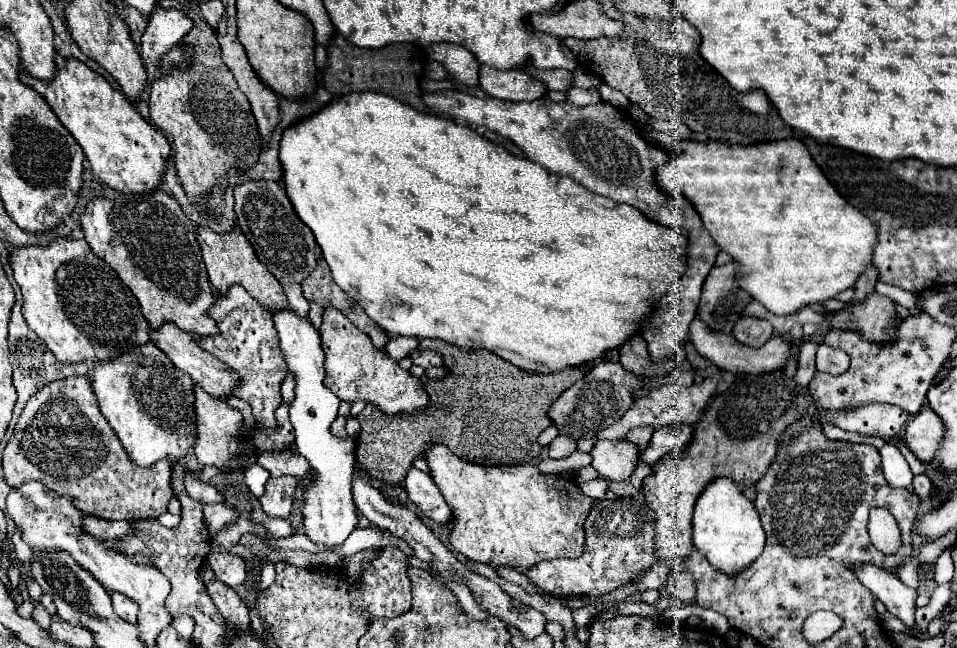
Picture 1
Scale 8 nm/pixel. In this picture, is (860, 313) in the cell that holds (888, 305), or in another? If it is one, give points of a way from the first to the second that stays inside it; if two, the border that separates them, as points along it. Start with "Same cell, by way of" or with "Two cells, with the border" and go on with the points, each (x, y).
Same cell, by way of (875, 313)

